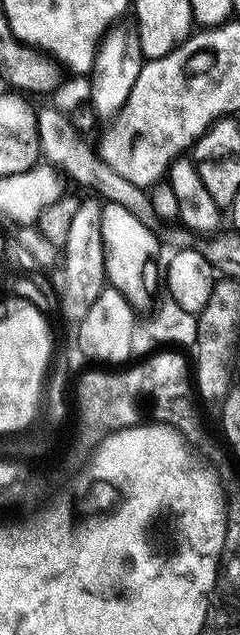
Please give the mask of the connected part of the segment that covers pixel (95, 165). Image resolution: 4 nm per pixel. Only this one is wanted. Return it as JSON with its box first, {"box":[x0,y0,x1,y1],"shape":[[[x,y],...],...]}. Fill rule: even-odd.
{"box":[36,108,138,205],"shape":[[[38,108],[36,121],[40,152],[45,163],[54,165],[67,181],[75,180],[86,188],[97,185],[102,190],[101,197],[112,204],[127,205],[130,202],[129,198],[138,194],[138,189],[132,182],[128,182],[126,178],[120,178],[120,174],[116,174],[116,170],[112,170],[99,153],[99,157],[94,153],[93,146],[86,141],[89,139],[83,138],[73,128],[70,117],[65,111],[62,113],[58,108]]]}

